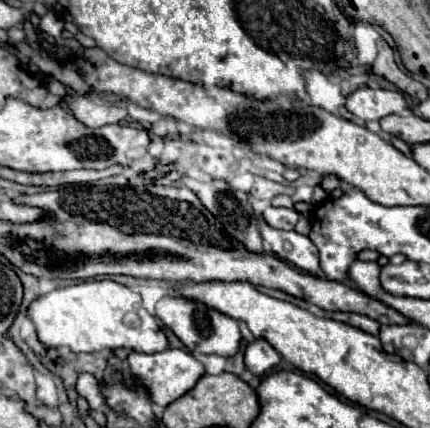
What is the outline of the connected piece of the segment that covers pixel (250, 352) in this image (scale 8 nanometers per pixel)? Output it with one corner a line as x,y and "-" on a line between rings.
262,338
254,340
252,344
248,344
246,348
246,356
244,356
244,362
246,362
246,368
256,374
256,376
264,376
266,372
270,372
274,366
280,364
280,354

